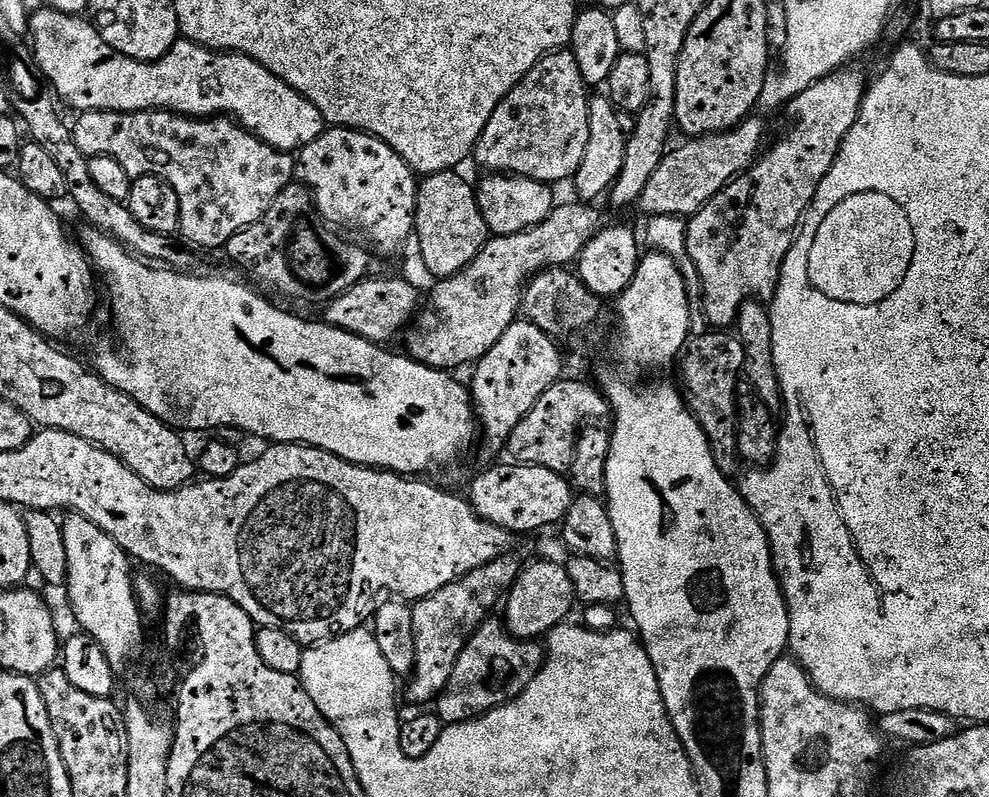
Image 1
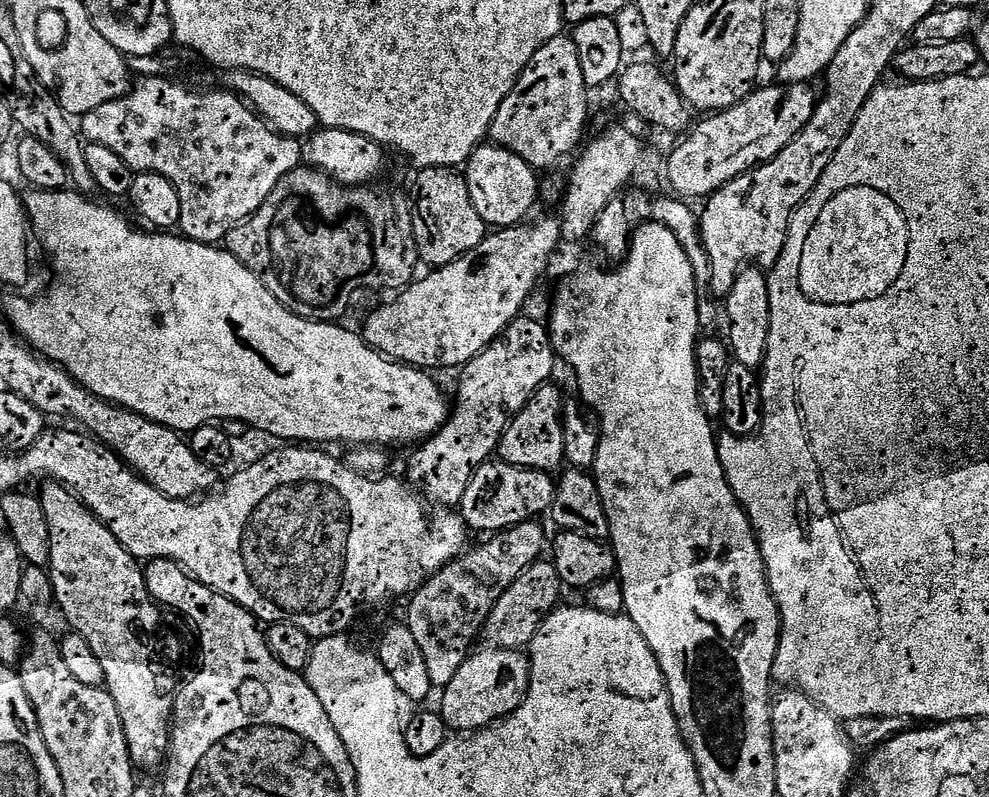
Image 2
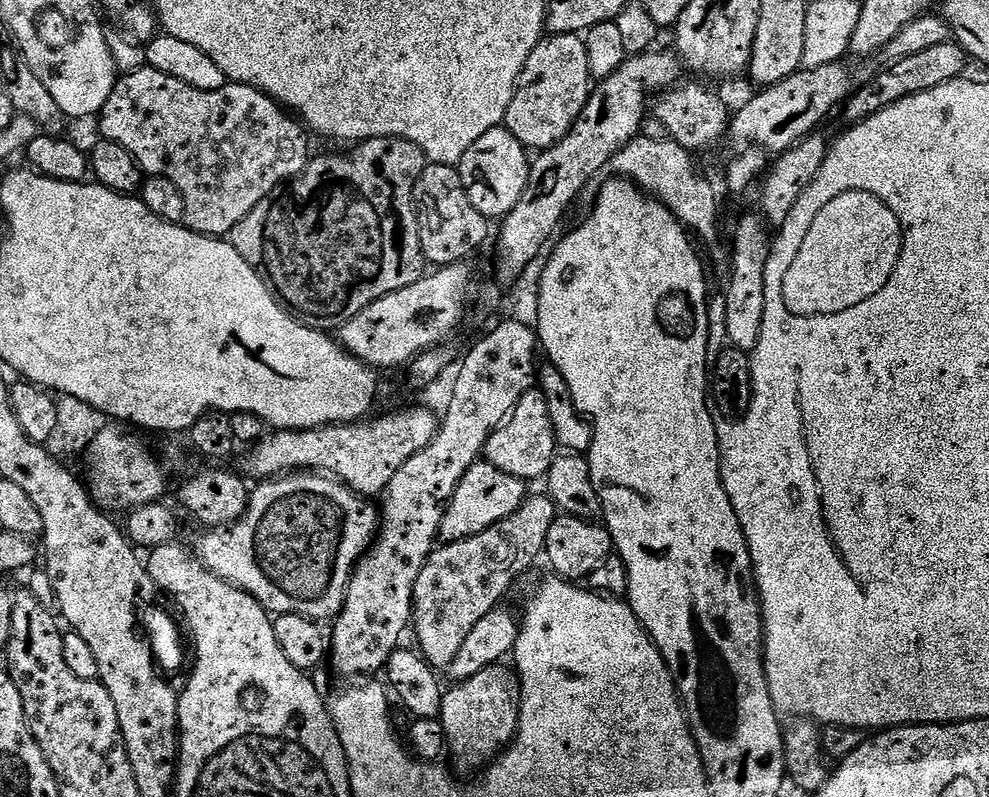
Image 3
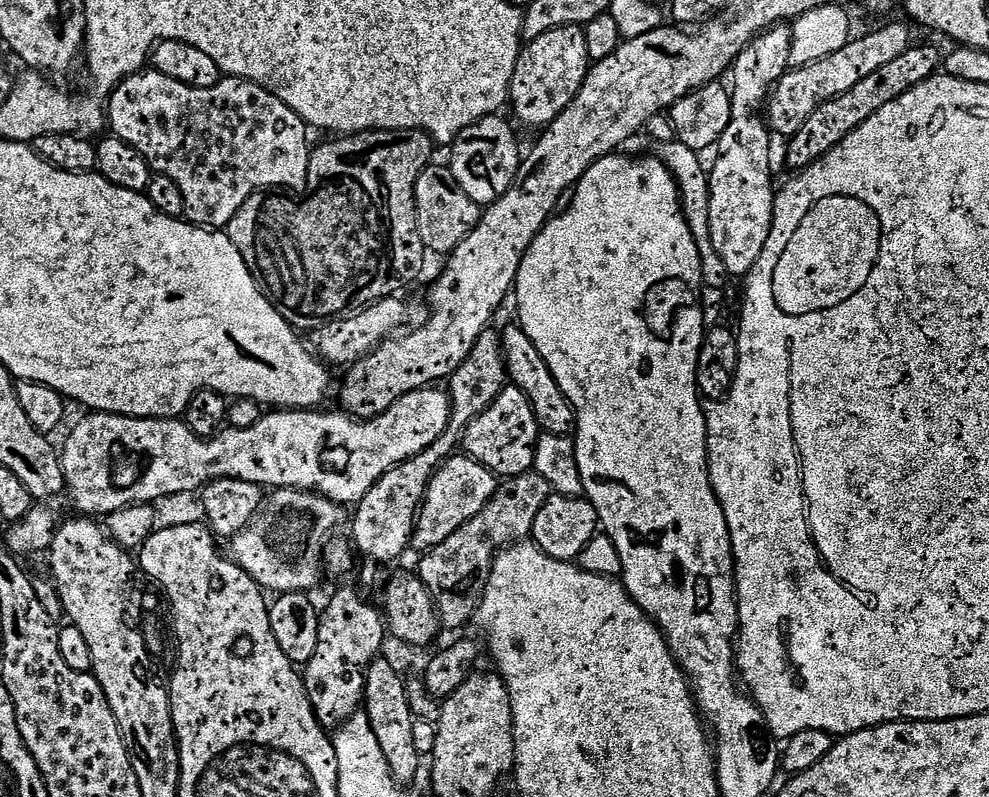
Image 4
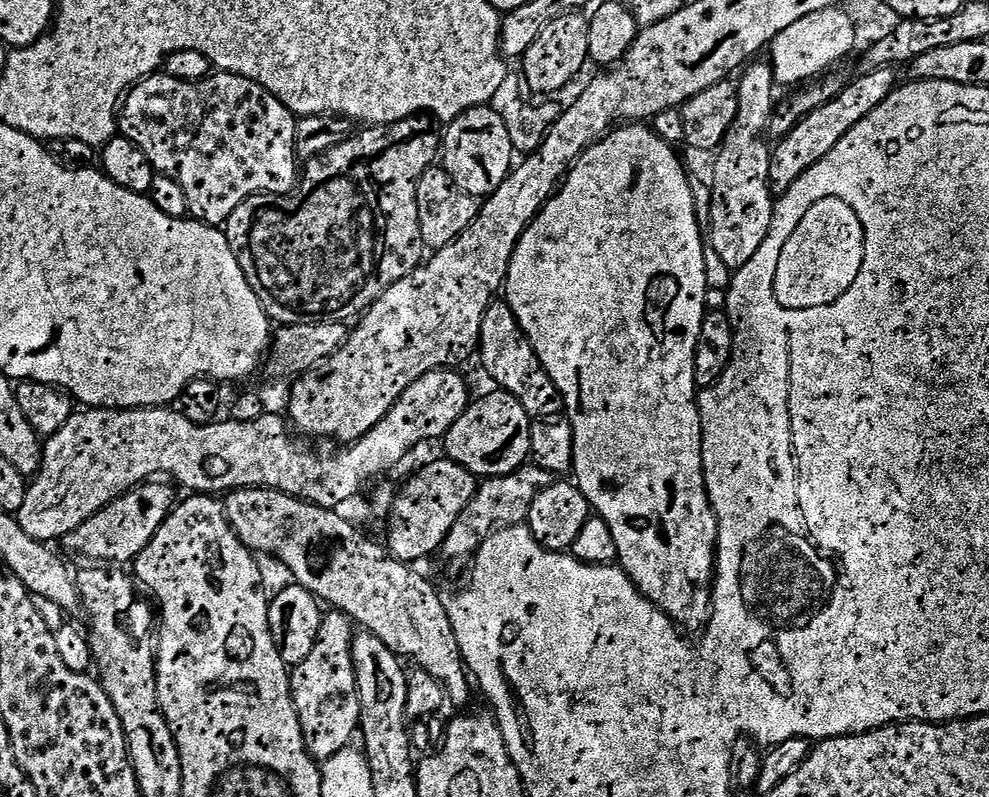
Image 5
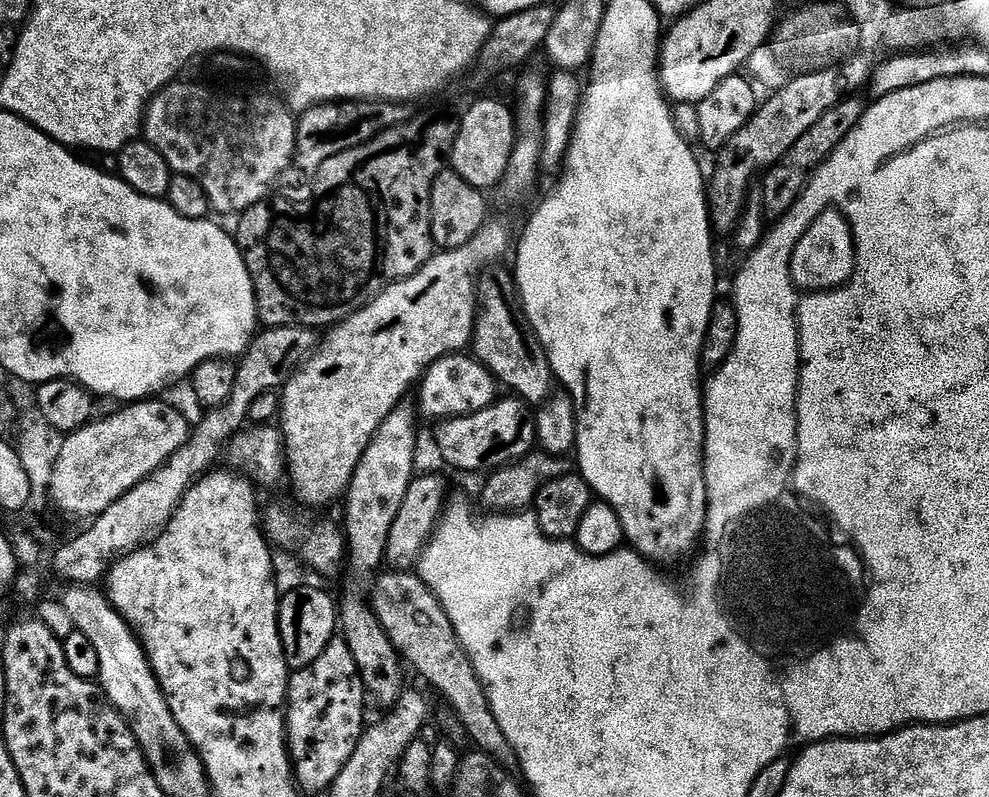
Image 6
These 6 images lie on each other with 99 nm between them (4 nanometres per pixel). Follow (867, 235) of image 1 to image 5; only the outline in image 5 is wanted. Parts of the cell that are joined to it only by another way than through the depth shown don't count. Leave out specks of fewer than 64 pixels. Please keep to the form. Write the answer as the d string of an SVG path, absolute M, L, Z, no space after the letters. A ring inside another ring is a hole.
M826 198L814 206L810 206L810 214L802 218L798 230L790 234L790 242L782 251L782 262L778 265L776 292L780 301L790 310L810 310L830 306L842 294L854 286L858 274L862 270L862 262L866 254L866 238L862 222L858 222L858 214L846 202L838 198Z

